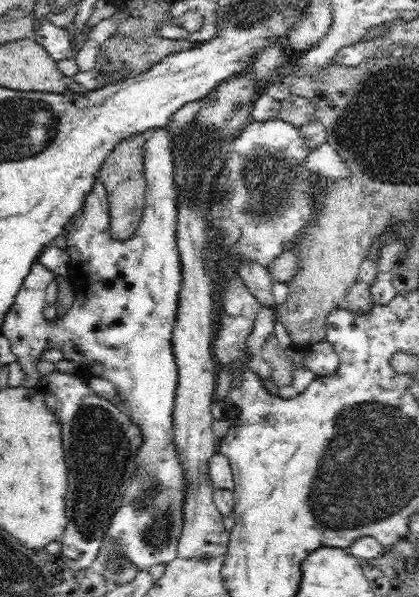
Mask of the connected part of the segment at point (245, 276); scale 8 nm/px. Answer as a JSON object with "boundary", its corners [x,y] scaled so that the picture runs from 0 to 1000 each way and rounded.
{"boundary":[[[589,436],[585,442],[575,442],[568,452],[568,462],[580,467],[585,477],[594,487],[604,491],[604,496],[625,509],[625,513],[656,514],[656,504],[647,479],[654,471],[642,461],[640,449],[630,444],[613,442]]]}

